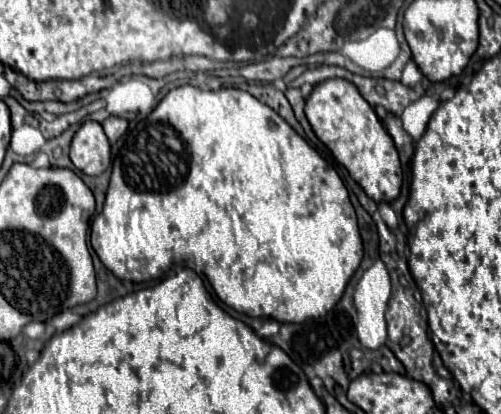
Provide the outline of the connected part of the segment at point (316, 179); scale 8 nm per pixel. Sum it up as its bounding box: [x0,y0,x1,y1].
[91,85,363,323]

